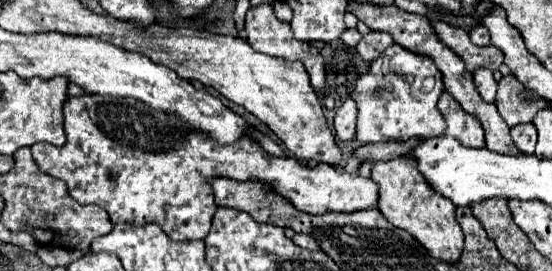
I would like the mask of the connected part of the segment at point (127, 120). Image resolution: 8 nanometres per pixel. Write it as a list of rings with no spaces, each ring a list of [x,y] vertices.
[[[80,95],[68,97],[64,103],[64,131],[66,143],[62,147],[54,147],[52,143],[40,143],[32,147],[32,155],[38,167],[62,179],[68,185],[70,195],[78,203],[94,203],[108,211],[110,221],[116,223],[158,223],[174,241],[186,239],[204,239],[210,231],[210,221],[216,211],[214,193],[208,185],[210,177],[230,177],[236,181],[264,181],[274,185],[274,191],[286,197],[296,209],[322,215],[326,211],[334,213],[350,213],[362,211],[366,207],[378,207],[378,185],[372,179],[364,179],[360,175],[346,173],[342,167],[320,163],[314,169],[298,163],[294,157],[272,157],[262,147],[254,145],[250,139],[242,139],[234,145],[218,145],[206,133],[184,127],[180,119],[168,115],[164,111],[154,111],[146,103],[136,99],[116,99],[116,97],[100,97],[100,95]]]

